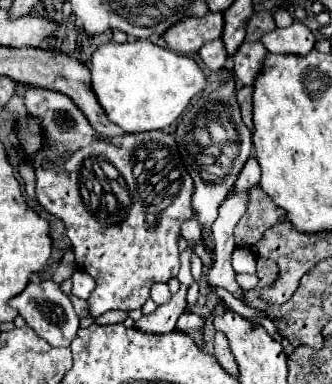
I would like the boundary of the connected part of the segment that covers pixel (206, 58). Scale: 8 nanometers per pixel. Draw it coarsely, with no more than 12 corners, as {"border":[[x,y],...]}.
{"border":[[213,40],[199,52],[211,70],[225,68],[229,54],[223,40]]}

